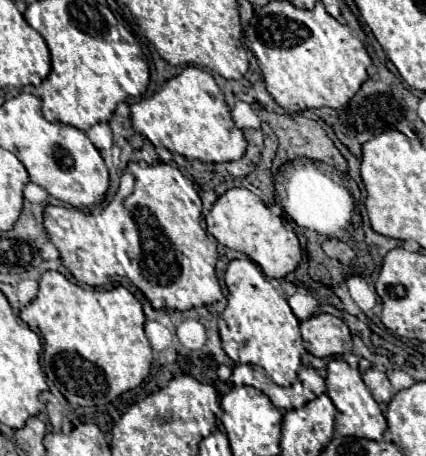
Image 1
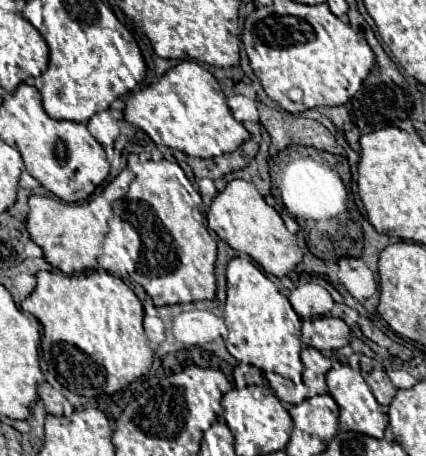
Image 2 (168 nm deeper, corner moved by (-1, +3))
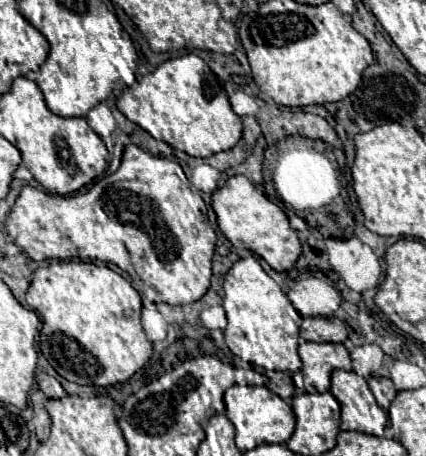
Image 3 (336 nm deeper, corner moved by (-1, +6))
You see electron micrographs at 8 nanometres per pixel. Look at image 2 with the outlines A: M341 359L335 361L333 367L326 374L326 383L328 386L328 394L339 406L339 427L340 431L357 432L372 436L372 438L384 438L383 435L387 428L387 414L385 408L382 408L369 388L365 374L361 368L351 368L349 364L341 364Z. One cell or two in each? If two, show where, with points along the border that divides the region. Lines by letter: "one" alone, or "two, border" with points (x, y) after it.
A: one

